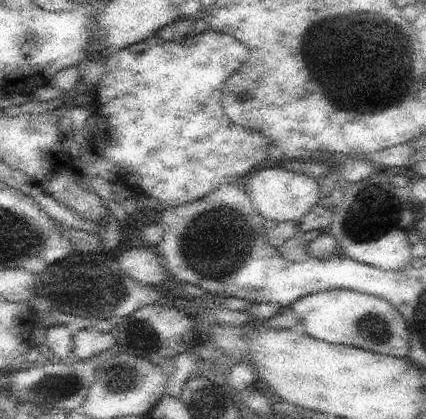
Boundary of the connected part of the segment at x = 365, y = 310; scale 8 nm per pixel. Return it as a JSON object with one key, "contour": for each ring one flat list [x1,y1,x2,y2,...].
{"contour":[[329,289,298,299,291,308,299,315,300,329,314,339,331,344,344,344,364,348,377,354,408,358,410,355,410,339,408,325,402,314,387,299,351,289]]}

